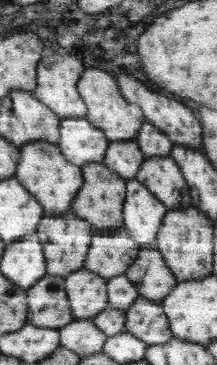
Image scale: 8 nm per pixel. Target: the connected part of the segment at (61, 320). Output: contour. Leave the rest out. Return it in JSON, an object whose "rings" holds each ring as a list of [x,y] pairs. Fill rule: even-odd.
{"rings":[[[46,275],[26,291],[29,300],[29,317],[26,323],[35,327],[59,330],[74,320],[65,291],[65,278]]]}

